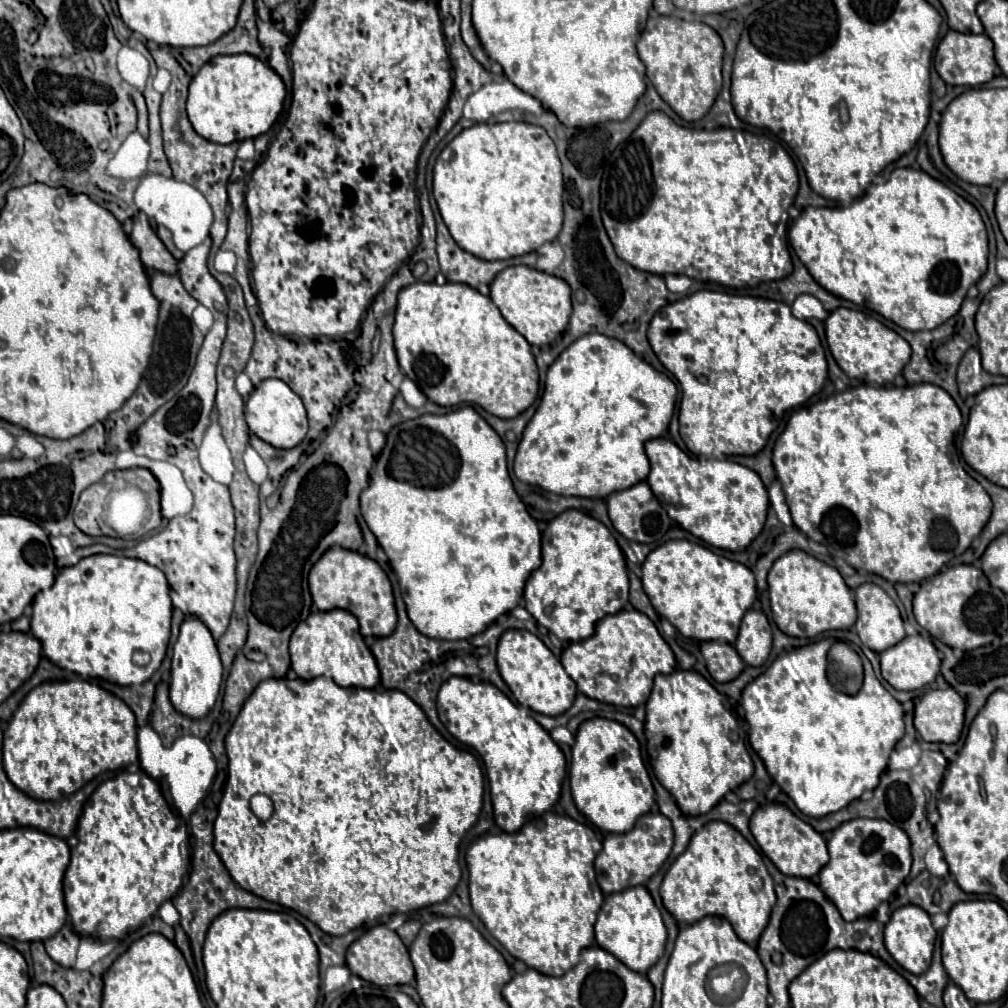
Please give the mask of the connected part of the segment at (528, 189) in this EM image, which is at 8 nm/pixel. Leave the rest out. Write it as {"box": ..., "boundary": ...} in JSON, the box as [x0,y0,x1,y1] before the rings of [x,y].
{"box":[433,122,565,260],"boundary":[[[527,122],[473,124],[461,130],[437,156],[433,168],[433,196],[437,200],[443,222],[453,240],[481,260],[505,260],[537,250],[543,242],[551,242],[563,224],[565,192],[561,162],[553,140],[543,126]]]}

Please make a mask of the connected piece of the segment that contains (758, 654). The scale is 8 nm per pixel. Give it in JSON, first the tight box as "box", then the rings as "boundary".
{"box":[735,610,771,666],"boundary":[[[747,610],[739,634],[735,640],[735,650],[749,666],[761,666],[771,652],[771,626],[761,610]]]}

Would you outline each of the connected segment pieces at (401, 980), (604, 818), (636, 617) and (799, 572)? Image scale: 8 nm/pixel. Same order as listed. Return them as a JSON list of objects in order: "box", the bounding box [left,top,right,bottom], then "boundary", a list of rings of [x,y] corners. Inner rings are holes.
[{"box":[347,926,415,986],"boundary":[[[375,926],[366,930],[361,938],[357,938],[349,950],[347,950],[347,968],[357,974],[359,978],[373,982],[377,986],[395,986],[395,984],[407,984],[415,978],[413,964],[409,960],[409,952],[405,944],[399,940],[399,936],[385,928]]]},{"box":[569,718,655,832],"boundary":[[[607,718],[585,720],[575,736],[569,768],[571,794],[577,808],[603,832],[629,832],[635,820],[655,802],[655,790],[633,732]]]},{"box":[561,608,677,708],"boundary":[[[635,608],[605,616],[595,624],[595,632],[589,638],[569,642],[561,652],[561,664],[581,694],[625,708],[645,704],[655,674],[671,674],[677,668],[669,644],[661,638],[649,616]]]},{"box":[767,550,855,638],"boundary":[[[803,550],[785,552],[767,576],[773,620],[781,632],[797,638],[813,638],[825,630],[845,630],[855,624],[855,602],[851,588],[839,570],[809,556]]]}]

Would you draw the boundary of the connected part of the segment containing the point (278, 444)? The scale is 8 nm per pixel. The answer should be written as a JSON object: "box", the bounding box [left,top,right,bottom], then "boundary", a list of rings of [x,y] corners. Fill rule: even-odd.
{"box":[245,378,307,448],"boundary":[[[267,378],[249,394],[245,402],[245,420],[249,430],[275,448],[293,448],[307,434],[307,412],[301,398],[277,378]]]}

